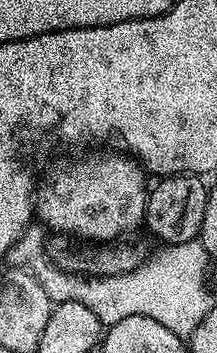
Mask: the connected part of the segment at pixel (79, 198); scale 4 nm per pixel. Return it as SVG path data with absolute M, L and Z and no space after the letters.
M119 155L123 156L79 156L76 160L67 160L64 164L57 165L56 168L48 167L47 177L44 180L42 177L37 184L34 215L52 233L66 234L83 242L114 242L134 233L131 231L143 224L149 176L134 156Z

